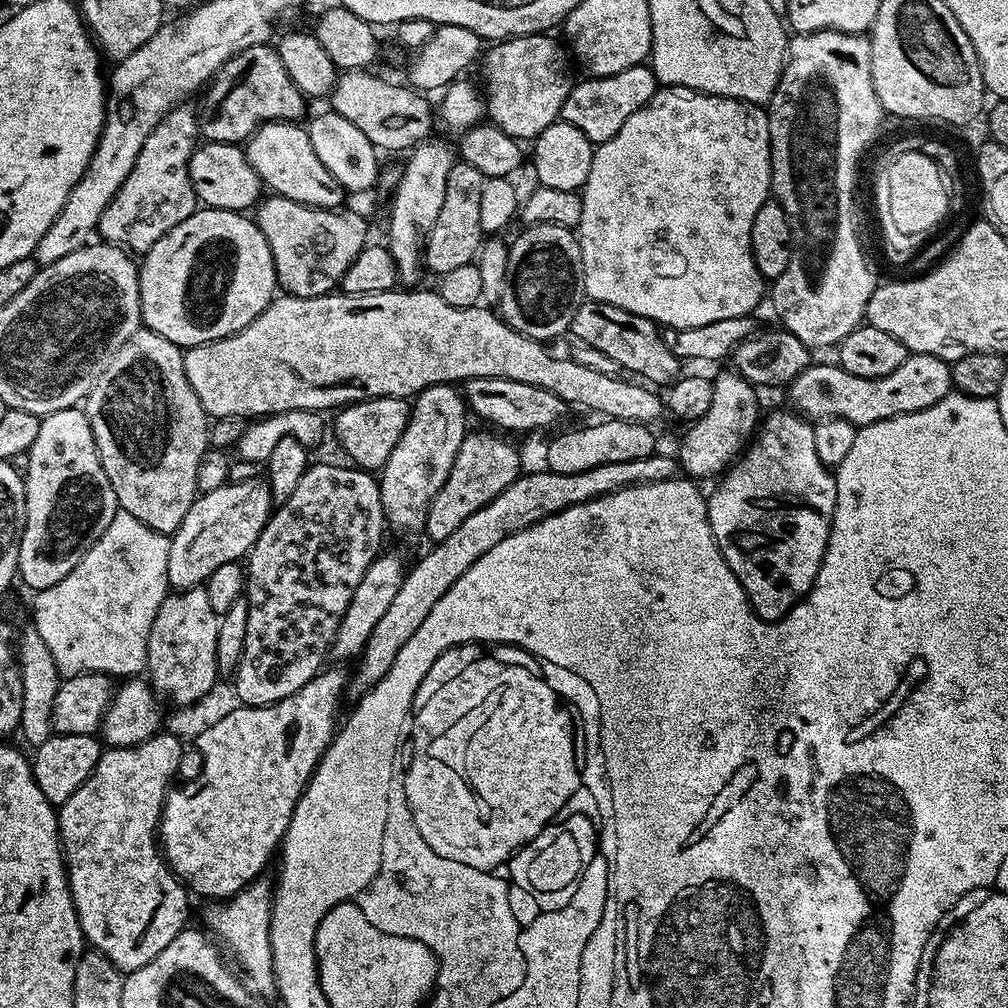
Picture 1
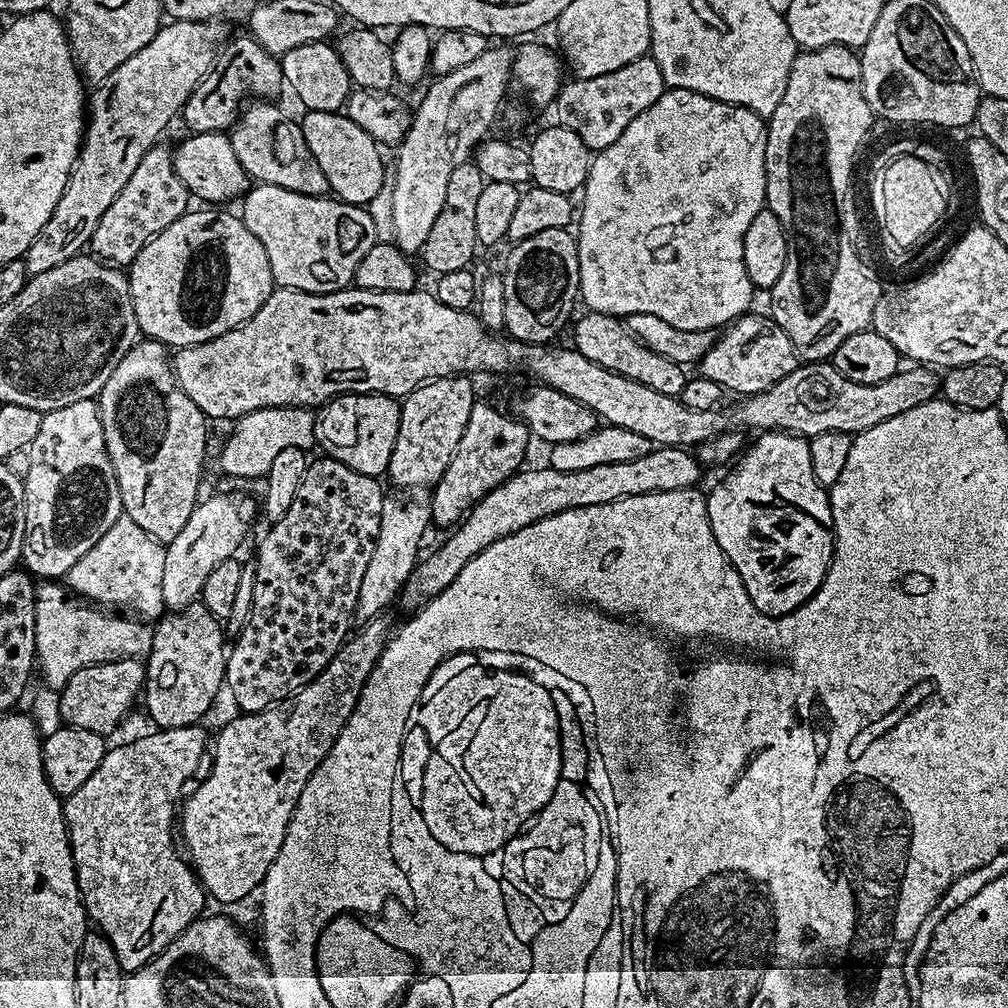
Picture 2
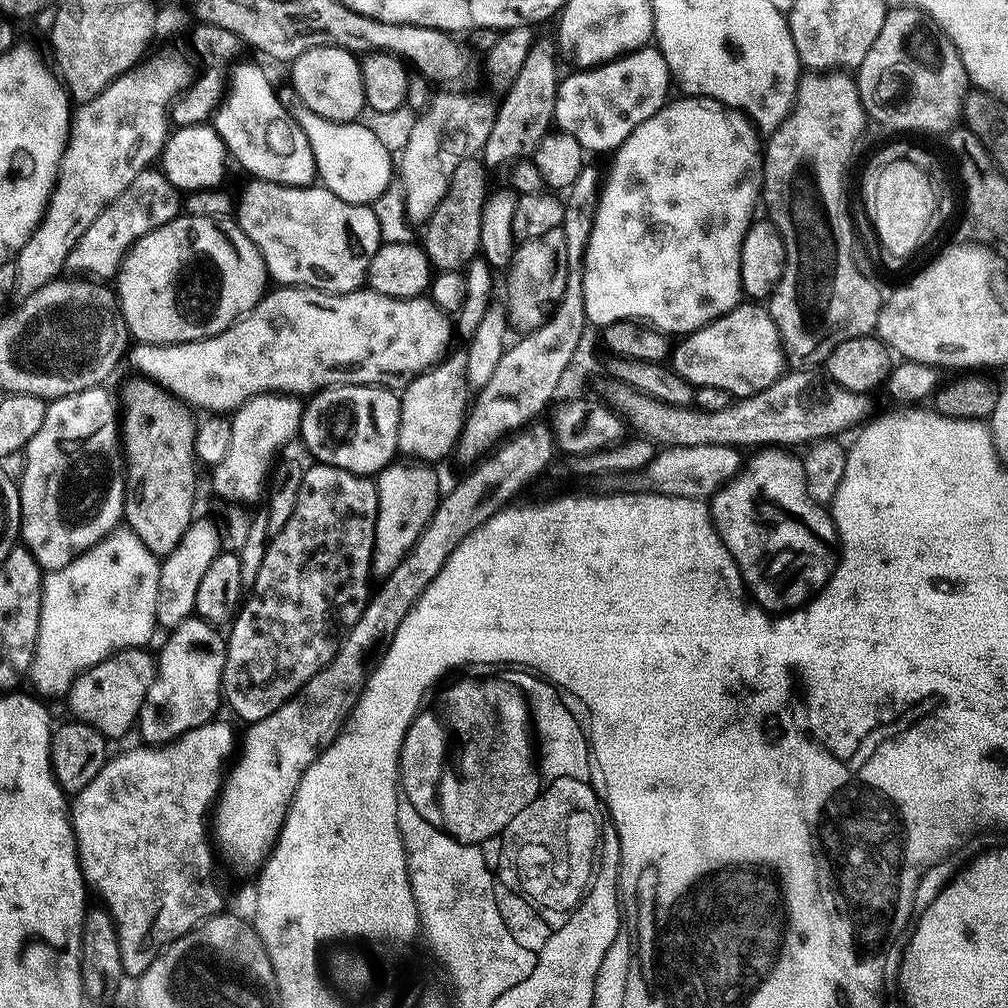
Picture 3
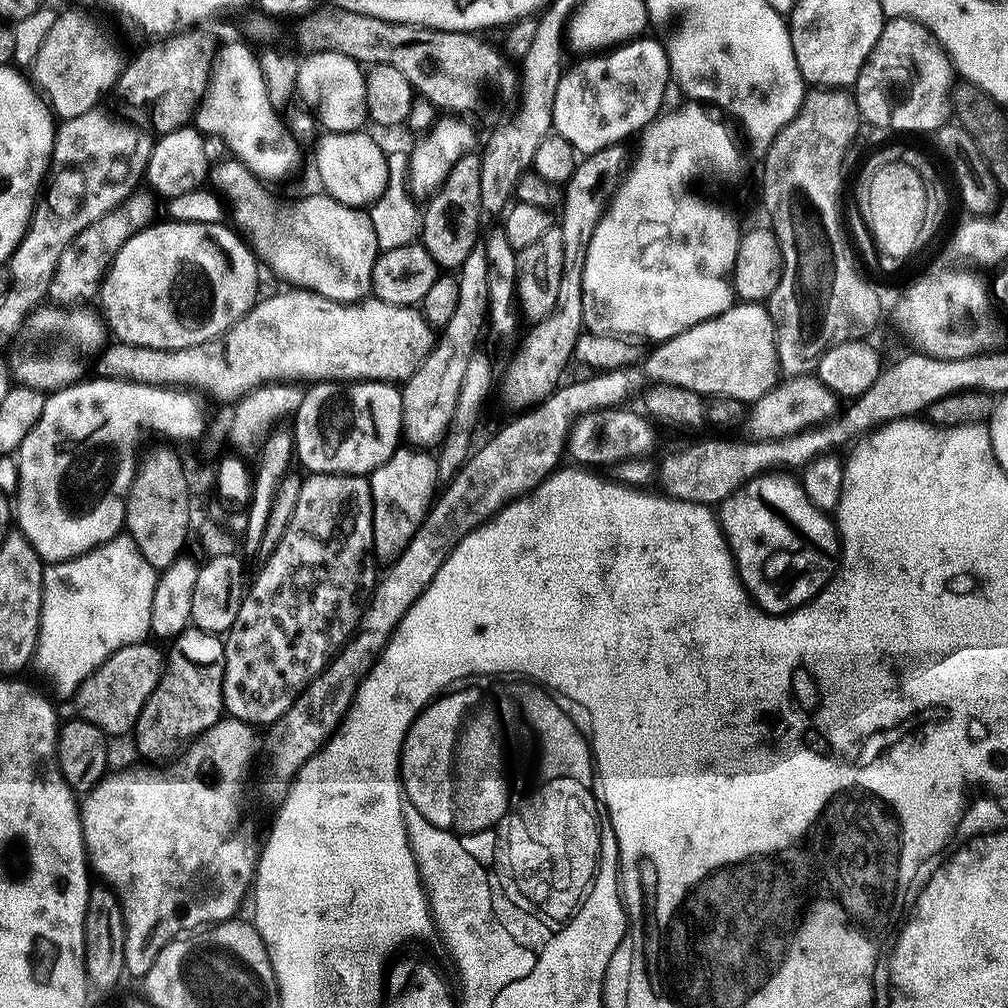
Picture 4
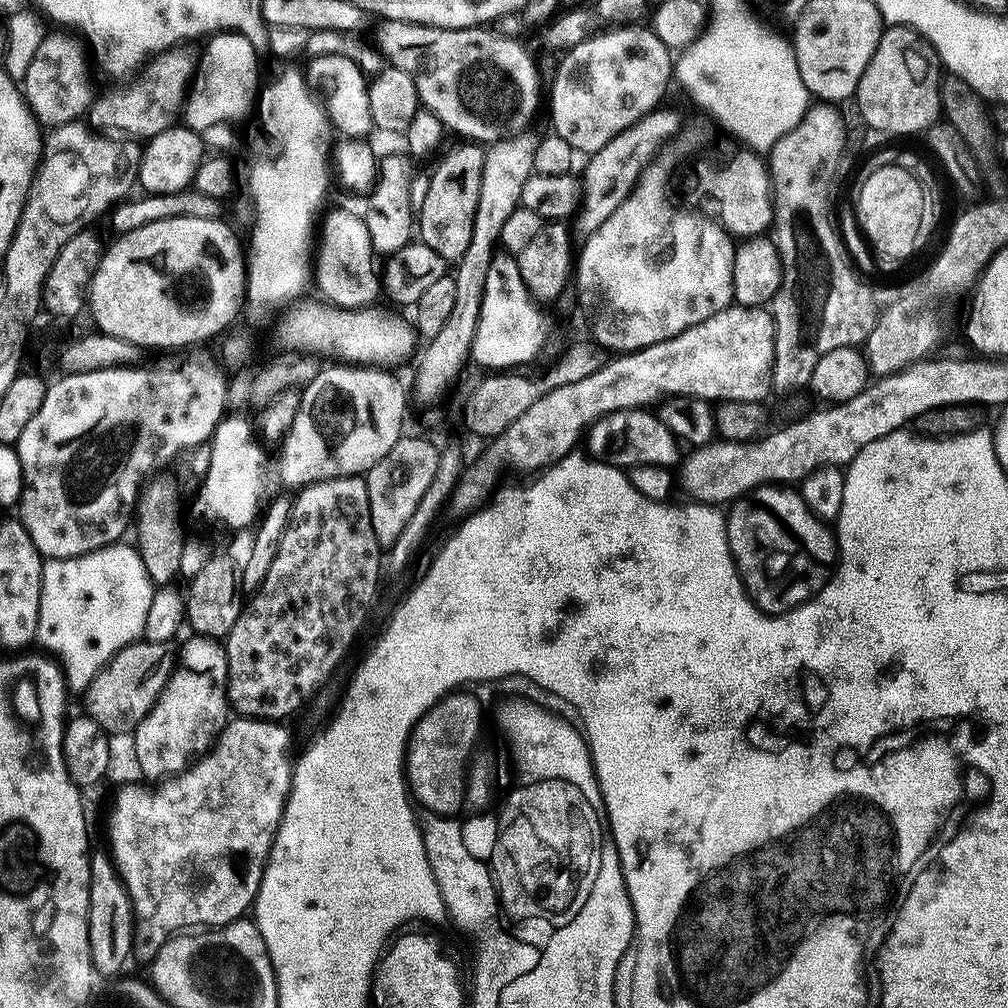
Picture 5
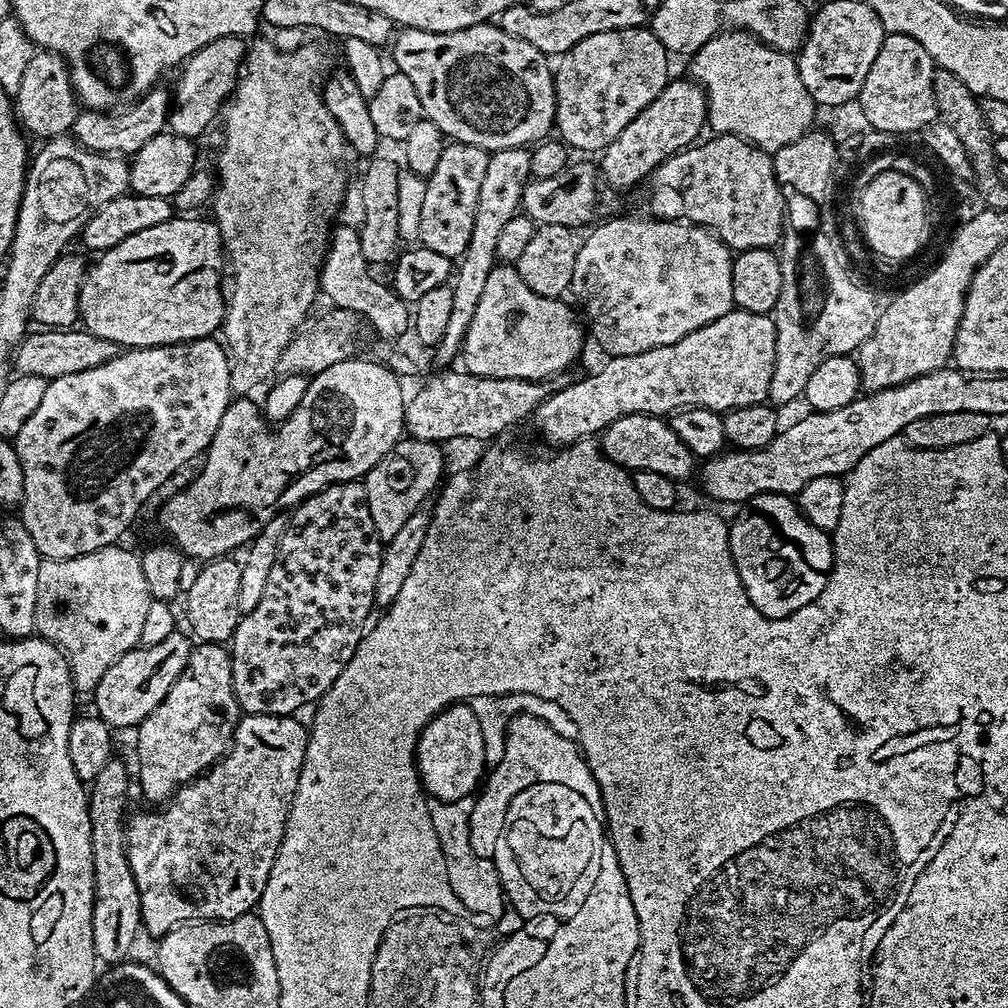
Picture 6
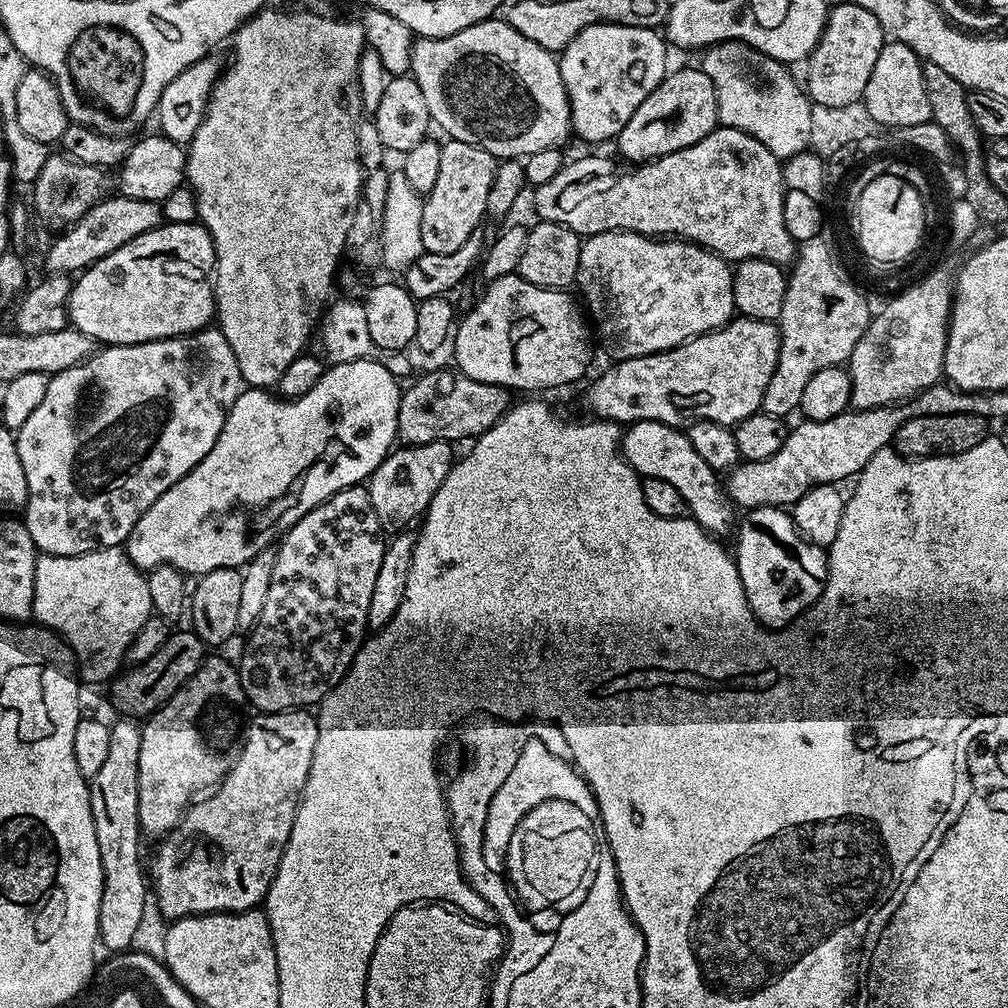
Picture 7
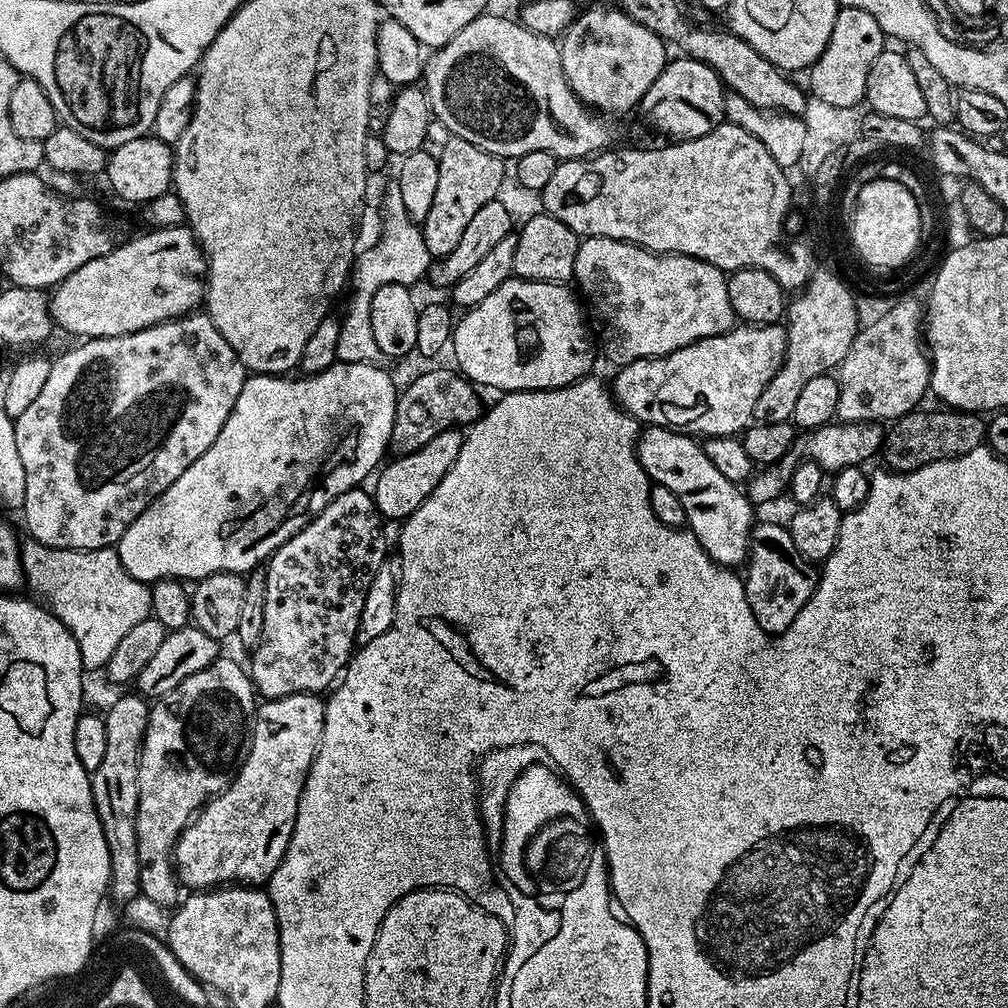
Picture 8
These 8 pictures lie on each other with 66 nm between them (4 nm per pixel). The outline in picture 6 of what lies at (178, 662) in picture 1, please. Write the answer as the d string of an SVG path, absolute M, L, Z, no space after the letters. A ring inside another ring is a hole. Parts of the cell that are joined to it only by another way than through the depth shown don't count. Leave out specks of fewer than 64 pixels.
M197 643L193 647L186 670L170 686L170 694L135 729L136 756L140 759L140 788L148 800L164 802L182 784L208 771L224 755L236 731L240 705L232 689L232 658L224 644Z

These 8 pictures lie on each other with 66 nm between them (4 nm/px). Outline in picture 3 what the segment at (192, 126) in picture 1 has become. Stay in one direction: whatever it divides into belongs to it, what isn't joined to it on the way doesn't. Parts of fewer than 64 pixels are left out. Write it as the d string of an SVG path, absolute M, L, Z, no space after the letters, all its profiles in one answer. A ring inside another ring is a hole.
M149 166L144 169L114 202L110 202L90 222L86 229L86 234L76 240L74 250L70 250L66 264L69 269L73 268L73 273L89 274L94 278L115 277L120 270L120 264L124 261L124 255L150 230L158 230L158 226L166 226L166 222L176 219L182 212L182 192L176 188L164 176L159 167Z

